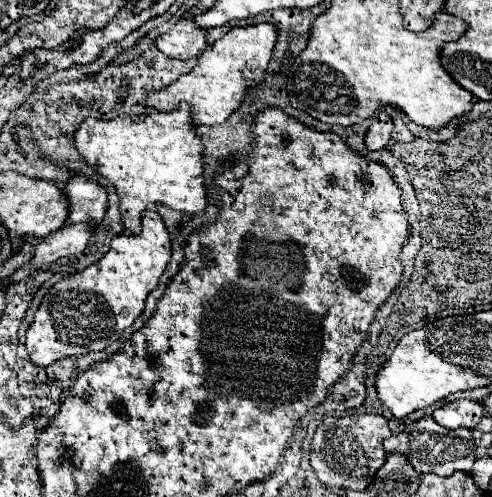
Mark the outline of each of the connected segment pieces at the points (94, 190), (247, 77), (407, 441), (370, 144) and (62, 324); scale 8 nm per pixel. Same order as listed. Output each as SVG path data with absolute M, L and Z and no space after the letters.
M84 174L72 176L64 192L70 200L68 220L82 222L82 220L104 218L108 210L108 194L104 186L100 186L96 180L88 180Z
M254 24L244 28L232 28L226 36L222 36L210 50L204 50L198 58L194 72L182 76L174 84L152 92L146 100L148 108L158 112L172 112L180 106L180 102L188 102L192 106L194 124L222 124L228 116L238 110L240 102L246 96L246 90L258 86L266 76L266 66L272 58L272 50L278 38L278 30L274 24Z
M424 416L416 422L412 422L412 432L404 430L400 434L392 434L384 448L388 452L398 452L398 454L406 454L412 460L412 466L416 472L434 472L438 476L450 476L452 472L470 472L472 464L476 460L474 450L468 448L470 444L470 432L468 430L446 430L442 428L432 416Z
M380 114L374 124L370 126L366 134L366 148L368 150L382 150L390 142L390 132L392 132L392 120L388 114Z
M146 210L142 216L142 230L140 234L120 234L111 241L110 250L92 266L86 270L66 276L58 280L42 298L42 304L36 312L36 318L32 326L26 332L26 352L30 356L30 362L46 368L62 358L68 356L80 356L96 350L104 350L108 344L118 340L118 336L124 332L124 328L132 326L134 320L142 314L144 302L148 294L158 286L162 272L166 270L166 264L170 260L170 238L168 230L164 226L164 220L158 212Z

